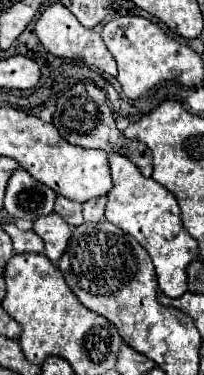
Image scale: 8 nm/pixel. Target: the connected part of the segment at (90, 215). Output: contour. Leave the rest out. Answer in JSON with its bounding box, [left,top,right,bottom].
[84,197,106,221]

